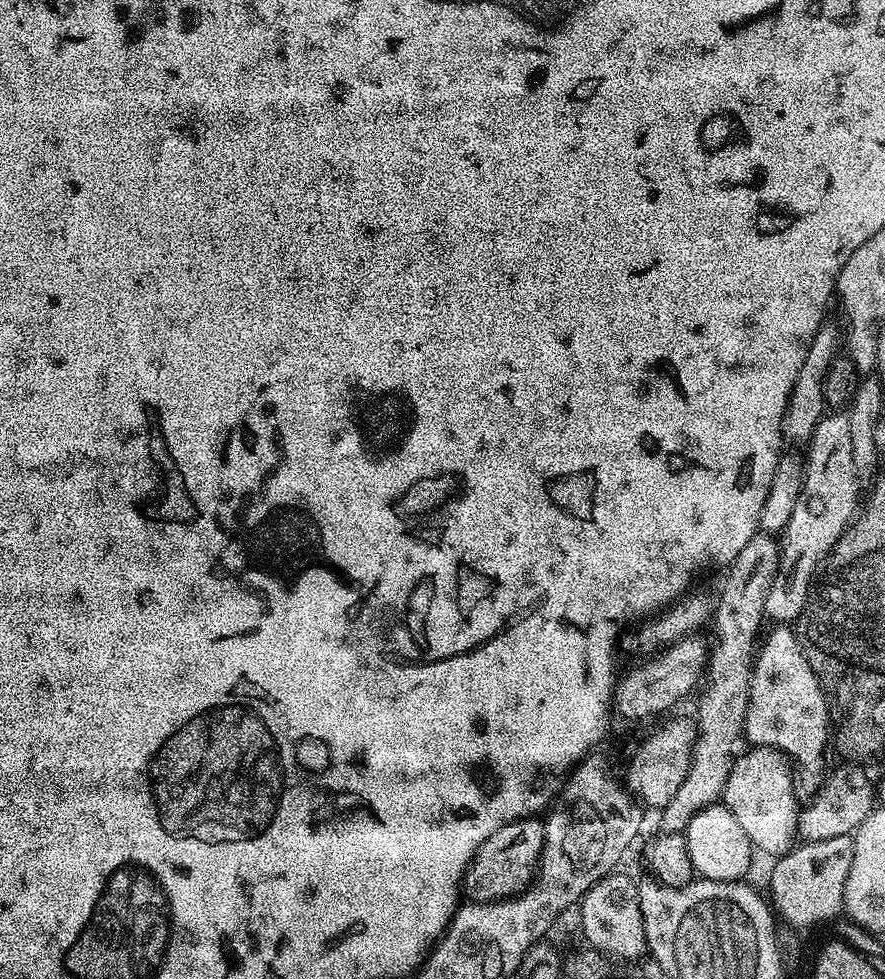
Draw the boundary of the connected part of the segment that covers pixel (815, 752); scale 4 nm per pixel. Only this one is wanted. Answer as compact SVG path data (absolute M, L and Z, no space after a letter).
M776 626L772 633L759 645L758 655L752 670L752 690L748 698L748 718L746 721L746 740L752 746L779 748L794 765L796 799L800 802L812 801L826 779L824 770L824 751L830 748L830 717L828 699L824 697L822 686L806 662L806 654L800 645L795 631L788 626Z

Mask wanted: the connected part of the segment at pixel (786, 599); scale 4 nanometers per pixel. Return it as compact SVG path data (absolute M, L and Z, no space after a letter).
M825 415L824 419L818 422L806 447L808 452L806 451L802 494L797 496L794 514L790 514L788 527L782 533L780 569L777 570L774 582L770 586L770 594L766 594L764 615L769 621L776 620L772 622L795 622L800 616L818 569L827 560L832 547L840 541L844 529L853 523L858 512L858 470L854 466L854 454L850 450L850 426L847 415Z

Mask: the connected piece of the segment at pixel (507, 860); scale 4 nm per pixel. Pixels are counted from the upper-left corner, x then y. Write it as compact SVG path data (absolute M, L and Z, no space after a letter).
M539 819L515 820L502 830L490 834L476 851L472 864L464 873L462 892L469 901L478 904L495 904L519 896L533 883L536 869L540 867L540 851L544 845L544 825Z

